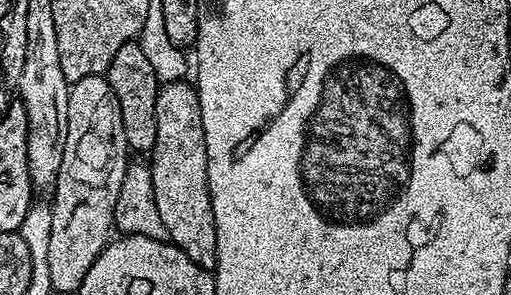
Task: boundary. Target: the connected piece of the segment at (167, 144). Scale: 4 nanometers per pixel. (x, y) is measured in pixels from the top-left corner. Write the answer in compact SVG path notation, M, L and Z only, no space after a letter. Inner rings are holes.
M191 81L165 82L158 96L158 136L150 152L154 200L166 224L167 241L178 247L194 264L209 272L216 268L216 221L208 187L206 136L202 132L202 104Z

